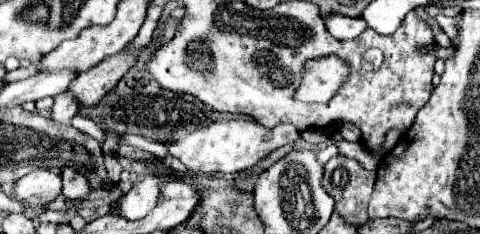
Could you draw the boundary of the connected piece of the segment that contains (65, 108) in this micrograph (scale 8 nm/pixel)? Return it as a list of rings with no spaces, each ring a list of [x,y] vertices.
[[[61,93],[55,97],[55,103],[51,107],[51,119],[59,125],[69,125],[71,119],[77,115],[77,101],[69,97],[69,93]]]

